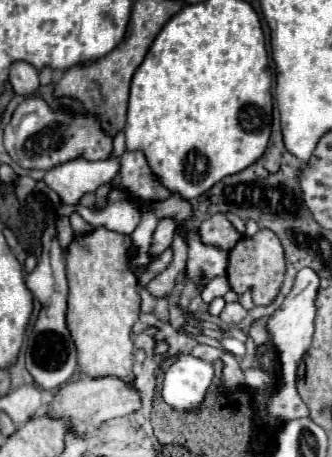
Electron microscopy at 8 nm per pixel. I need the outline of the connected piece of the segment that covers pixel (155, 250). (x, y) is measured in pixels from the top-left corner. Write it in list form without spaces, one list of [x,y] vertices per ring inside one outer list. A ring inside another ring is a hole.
[[[161,219],[157,223],[157,229],[153,233],[153,241],[149,245],[151,261],[155,261],[169,247],[169,243],[173,239],[173,231],[175,231],[175,221],[173,219]]]

